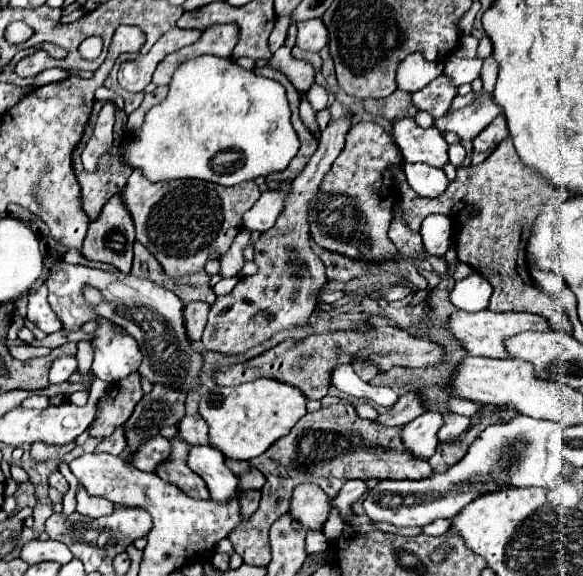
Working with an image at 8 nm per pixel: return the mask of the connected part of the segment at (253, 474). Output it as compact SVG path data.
M226 460L226 464L238 476L240 490L250 490L250 488L262 490L266 478L264 478L264 474L260 470L252 468L248 462L242 462L242 460Z

